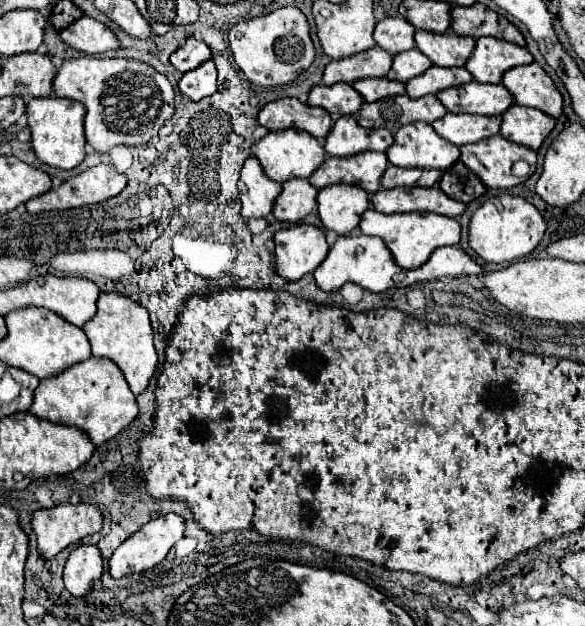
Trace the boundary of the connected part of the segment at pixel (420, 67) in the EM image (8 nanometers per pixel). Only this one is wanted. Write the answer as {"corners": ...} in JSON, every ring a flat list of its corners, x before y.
{"corners":[[412,48,408,52,394,56,394,64,388,72,388,78,398,80,398,82,408,82,410,78,426,72,430,66,432,66,432,62,418,48]]}

